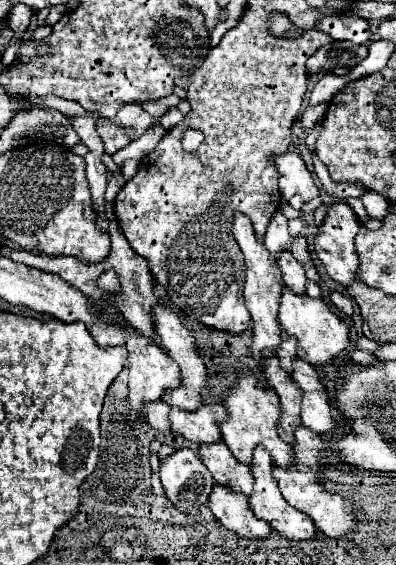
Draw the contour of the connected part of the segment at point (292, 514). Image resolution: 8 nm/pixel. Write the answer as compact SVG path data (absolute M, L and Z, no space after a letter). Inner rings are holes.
M255 448L253 450L253 468L251 468L251 474L253 474L253 492L247 498L249 508L253 510L253 514L257 518L269 522L269 526L273 530L277 530L279 534L287 536L289 540L307 540L307 538L313 538L313 530L315 530L313 520L307 514L295 510L293 506L289 506L287 500L281 496L281 492L279 492L279 488L277 488L277 484L275 484L275 480L271 476L271 470L273 470L271 462L273 460L271 460L269 452L265 452L265 448Z

